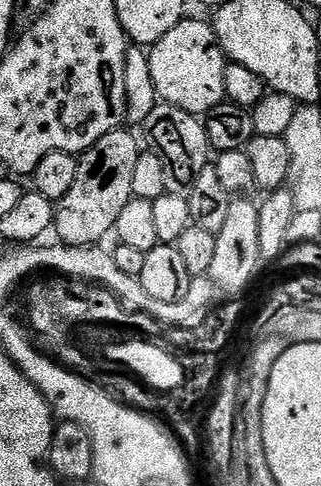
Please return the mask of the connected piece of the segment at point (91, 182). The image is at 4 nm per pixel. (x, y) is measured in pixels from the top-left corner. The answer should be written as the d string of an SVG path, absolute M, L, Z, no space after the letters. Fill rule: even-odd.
M128 129L110 131L78 156L77 181L73 181L69 193L55 203L54 234L59 234L58 242L68 247L93 247L102 244L106 235L110 236L117 225L117 217L133 197L133 169L141 144Z

